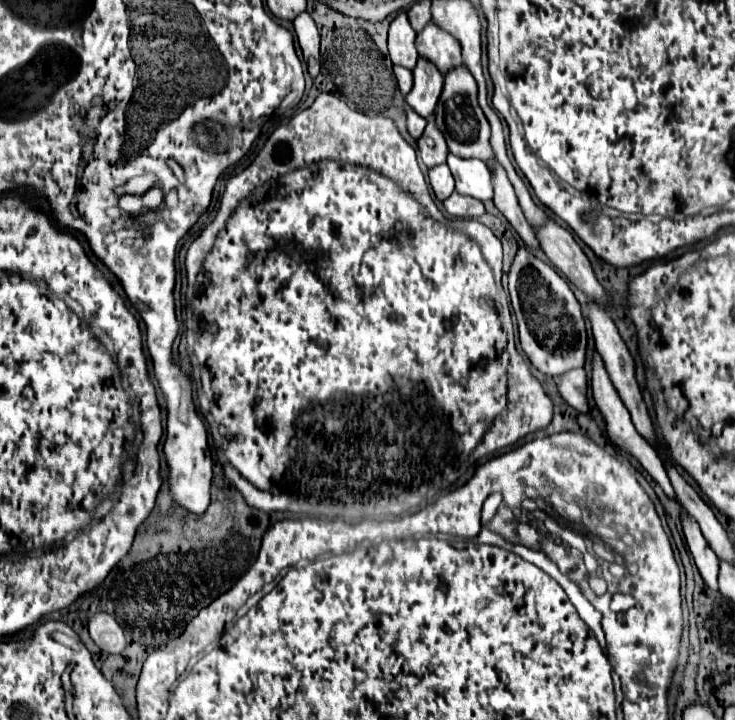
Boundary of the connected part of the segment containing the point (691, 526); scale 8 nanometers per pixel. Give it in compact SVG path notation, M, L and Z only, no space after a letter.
M685 518L683 520L683 532L687 538L687 546L693 554L693 560L697 564L697 570L703 578L703 582L707 584L707 588L717 590L717 576L719 576L719 558L717 554L709 548L709 544L705 542L697 522L693 518Z

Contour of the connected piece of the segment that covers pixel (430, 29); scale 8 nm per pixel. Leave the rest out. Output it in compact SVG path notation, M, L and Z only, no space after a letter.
M429 22L417 34L415 44L417 44L419 56L431 60L443 74L447 74L451 68L455 68L463 62L459 40L453 34L445 32L435 22Z

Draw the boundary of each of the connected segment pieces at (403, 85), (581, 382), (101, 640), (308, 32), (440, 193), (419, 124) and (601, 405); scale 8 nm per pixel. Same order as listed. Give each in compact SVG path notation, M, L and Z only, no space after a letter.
M395 66L393 72L395 72L395 78L397 78L397 82L399 82L401 94L407 96L407 92L413 88L413 74L411 74L411 70L407 70L407 68L403 68L403 66Z
M573 368L557 378L557 390L561 398L577 412L587 412L587 376L583 368Z
M95 612L89 616L89 634L93 642L107 654L119 654L125 648L123 630L107 612Z
M305 10L301 12L295 20L295 34L299 40L299 46L303 50L303 58L307 60L307 70L311 74L311 78L315 78L321 70L321 56L319 56L319 30L315 26L315 20L311 18L311 14Z
M447 164L431 168L429 170L429 182L431 182L431 188L439 200L445 200L455 190L455 182L453 182L453 176L451 176Z
M407 110L407 128L409 128L409 134L411 134L415 140L423 134L425 124L427 124L427 120L425 120L423 116L417 116L417 112Z
M593 352L593 356L591 356L591 362L593 362L593 376L591 376L591 390L593 390L593 400L595 400L595 406L599 408L599 412L601 412L601 416L603 416L603 420L605 420L605 430L607 430L607 438L621 450L621 452L627 452L627 454L631 454L631 456L635 456L637 460L639 460L639 464L647 470L647 474L663 488L663 492L671 498L671 500L675 500L677 504L679 504L679 500L677 500L677 494L675 494L675 490L673 490L673 486L671 486L671 482L669 482L669 476L667 476L667 470L665 470L665 466L663 466L663 460L657 456L657 452L653 450L653 446L635 430L635 426L633 426L633 422L631 422L631 416L629 416L629 410L625 408L625 404L623 404L623 400L619 398L619 394L617 394L617 390L613 388L613 384L611 384L611 380L609 380L609 374L607 374L607 370L605 370L605 364L603 364L603 358L599 356L599 352Z

